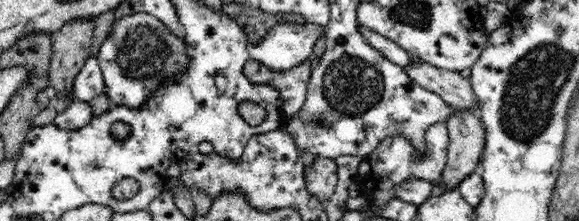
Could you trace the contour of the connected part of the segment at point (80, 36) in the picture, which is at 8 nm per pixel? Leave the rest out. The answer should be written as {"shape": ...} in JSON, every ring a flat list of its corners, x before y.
{"shape":[[71,22,57,30,51,46,49,87,58,96,73,94,73,84,86,59,94,36,93,22]]}

